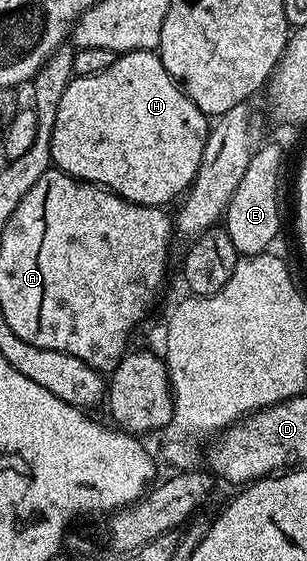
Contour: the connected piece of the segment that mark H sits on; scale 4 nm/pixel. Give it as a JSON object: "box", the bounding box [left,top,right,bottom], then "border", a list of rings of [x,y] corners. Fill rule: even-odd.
{"box":[52,52,210,206],"border":[[[125,52],[117,55],[106,70],[98,74],[86,74],[85,76],[73,75],[66,90],[63,91],[62,100],[58,105],[58,114],[54,123],[52,142],[52,163],[61,172],[70,174],[76,180],[85,180],[91,184],[99,184],[102,188],[109,188],[114,194],[121,196],[123,200],[129,200],[135,204],[154,204],[168,206],[172,199],[183,197],[192,184],[192,179],[198,174],[198,166],[202,162],[202,150],[206,150],[208,133],[210,131],[209,117],[204,115],[198,106],[184,93],[183,87],[176,83],[176,79],[162,66],[159,55],[151,52]]]}

